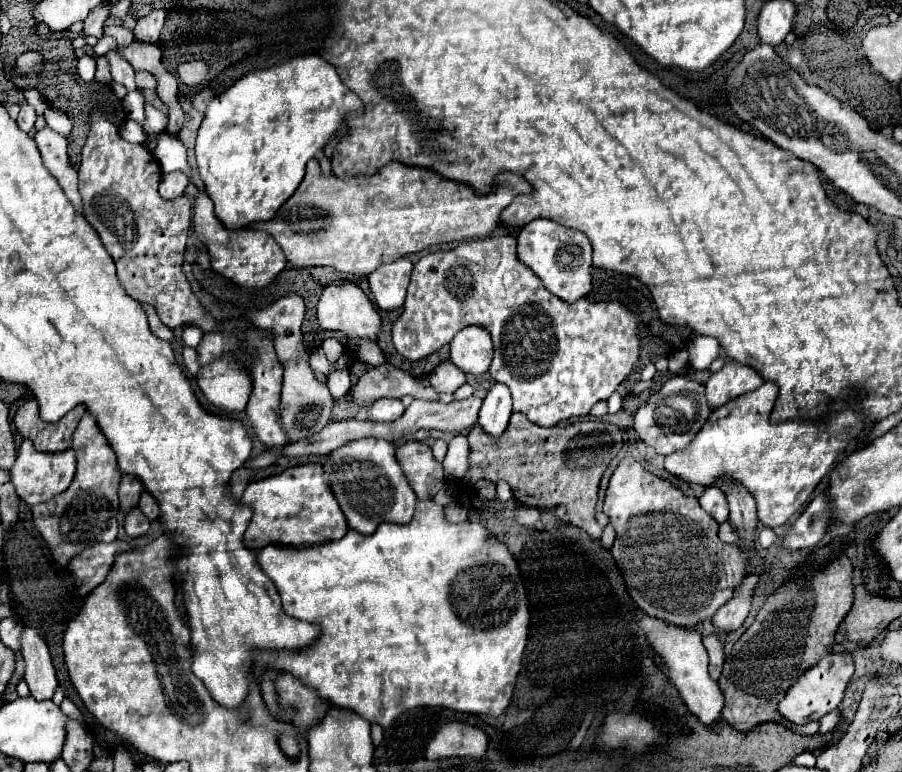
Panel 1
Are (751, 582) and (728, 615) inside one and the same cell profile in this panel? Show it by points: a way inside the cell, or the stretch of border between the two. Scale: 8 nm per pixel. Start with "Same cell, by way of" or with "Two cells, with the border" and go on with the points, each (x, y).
Same cell, by way of (736, 617)

